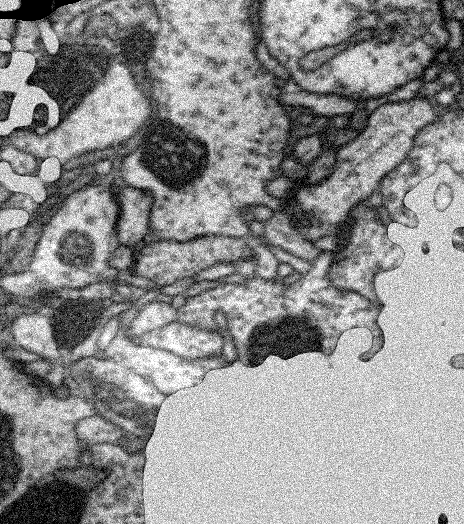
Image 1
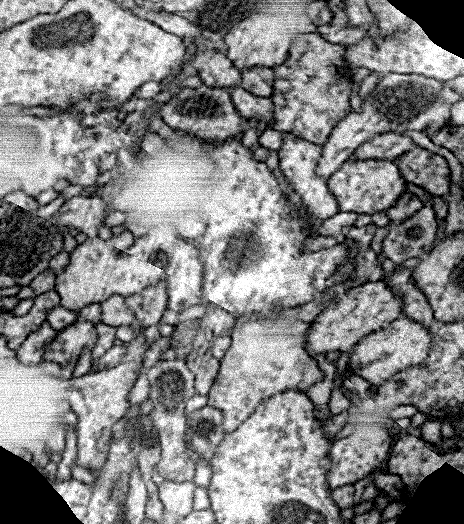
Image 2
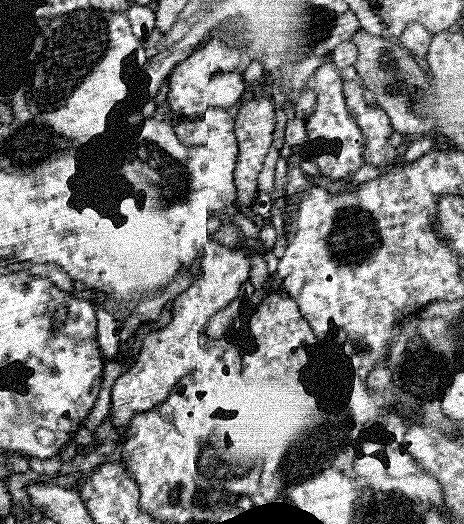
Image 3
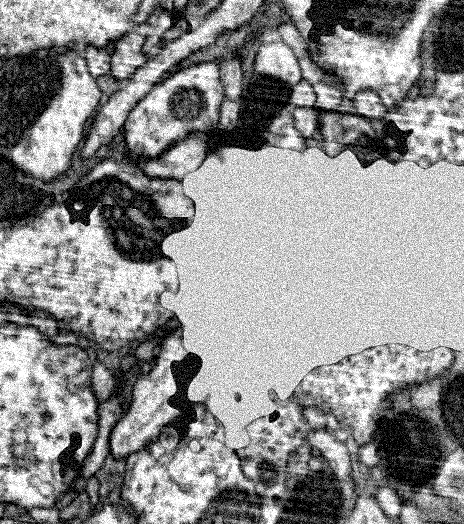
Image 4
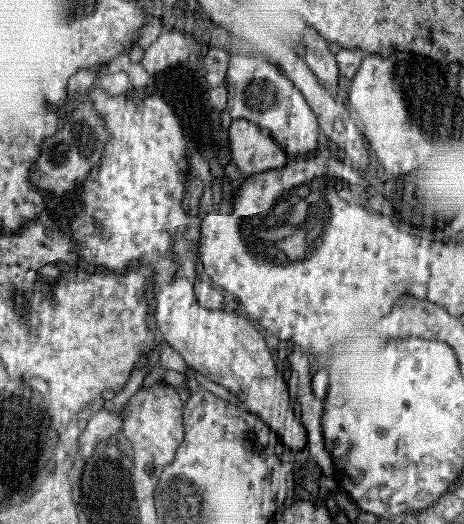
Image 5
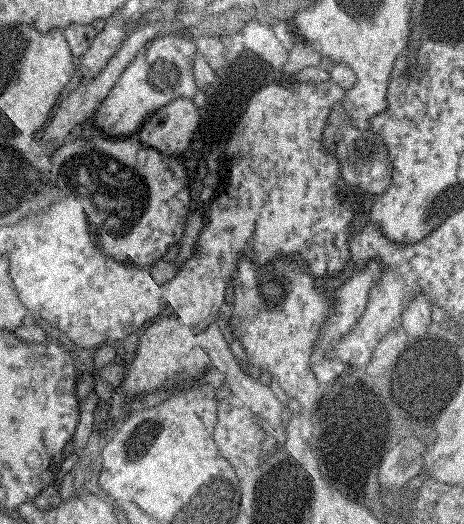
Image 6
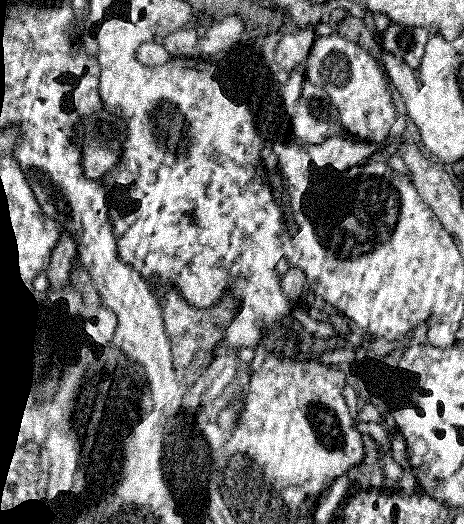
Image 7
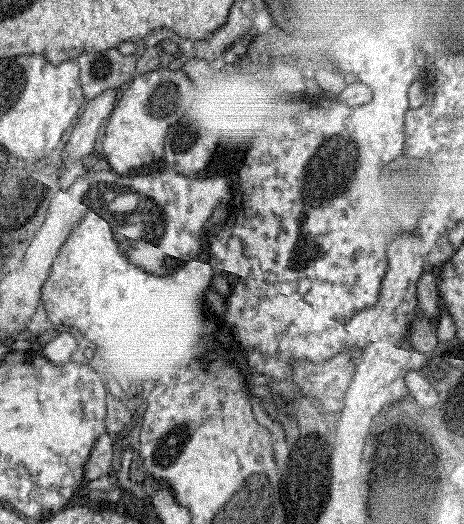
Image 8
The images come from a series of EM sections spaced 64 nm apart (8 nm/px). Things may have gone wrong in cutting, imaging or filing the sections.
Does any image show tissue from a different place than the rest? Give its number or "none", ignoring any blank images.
2

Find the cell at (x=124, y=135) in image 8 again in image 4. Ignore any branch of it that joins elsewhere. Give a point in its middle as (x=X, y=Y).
(x=190, y=100)

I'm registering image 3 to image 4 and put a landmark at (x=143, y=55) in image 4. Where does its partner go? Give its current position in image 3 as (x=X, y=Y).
(x=185, y=19)

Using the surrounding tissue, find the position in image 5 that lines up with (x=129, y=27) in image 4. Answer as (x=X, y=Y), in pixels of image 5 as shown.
(x=318, y=23)

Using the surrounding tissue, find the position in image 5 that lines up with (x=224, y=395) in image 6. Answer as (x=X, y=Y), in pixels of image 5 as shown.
(x=176, y=390)

